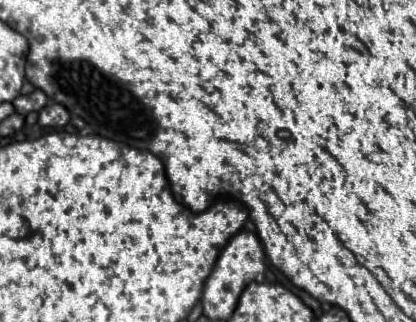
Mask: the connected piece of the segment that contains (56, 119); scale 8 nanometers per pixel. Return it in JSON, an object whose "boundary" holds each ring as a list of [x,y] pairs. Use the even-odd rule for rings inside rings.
{"boundary":[[[49,101],[47,107],[43,107],[39,111],[39,125],[43,127],[65,127],[69,123],[69,111],[61,105],[61,103],[55,103],[55,101]]]}

